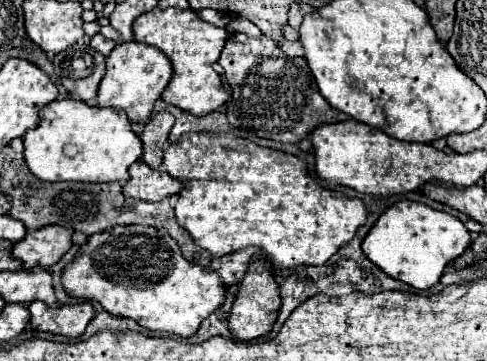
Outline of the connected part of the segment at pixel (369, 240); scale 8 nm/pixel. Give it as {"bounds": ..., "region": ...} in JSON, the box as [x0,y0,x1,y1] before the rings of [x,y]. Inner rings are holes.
{"bounds":[362,201,470,291],"region":[[[398,201],[386,209],[362,243],[364,255],[386,275],[420,291],[430,289],[442,277],[444,267],[470,247],[470,233],[456,217],[434,211],[414,201]]]}

